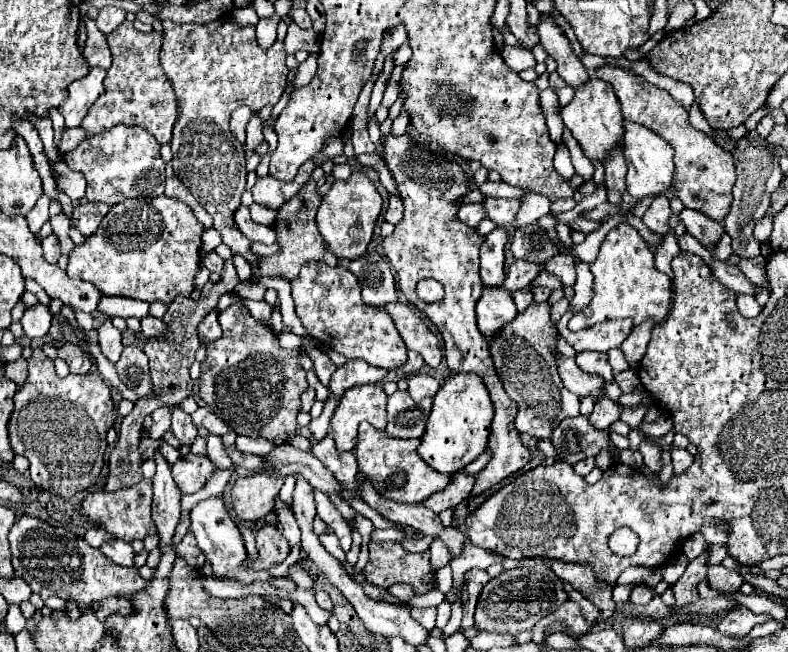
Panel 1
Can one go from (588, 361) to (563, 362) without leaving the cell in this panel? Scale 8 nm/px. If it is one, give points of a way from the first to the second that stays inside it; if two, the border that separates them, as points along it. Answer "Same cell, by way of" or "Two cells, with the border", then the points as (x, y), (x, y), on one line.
Two cells, with the border (575, 359), (577, 365), (579, 365), (579, 367), (583, 371), (585, 371), (585, 373), (589, 373), (590, 375), (599, 375), (603, 377), (605, 381)

